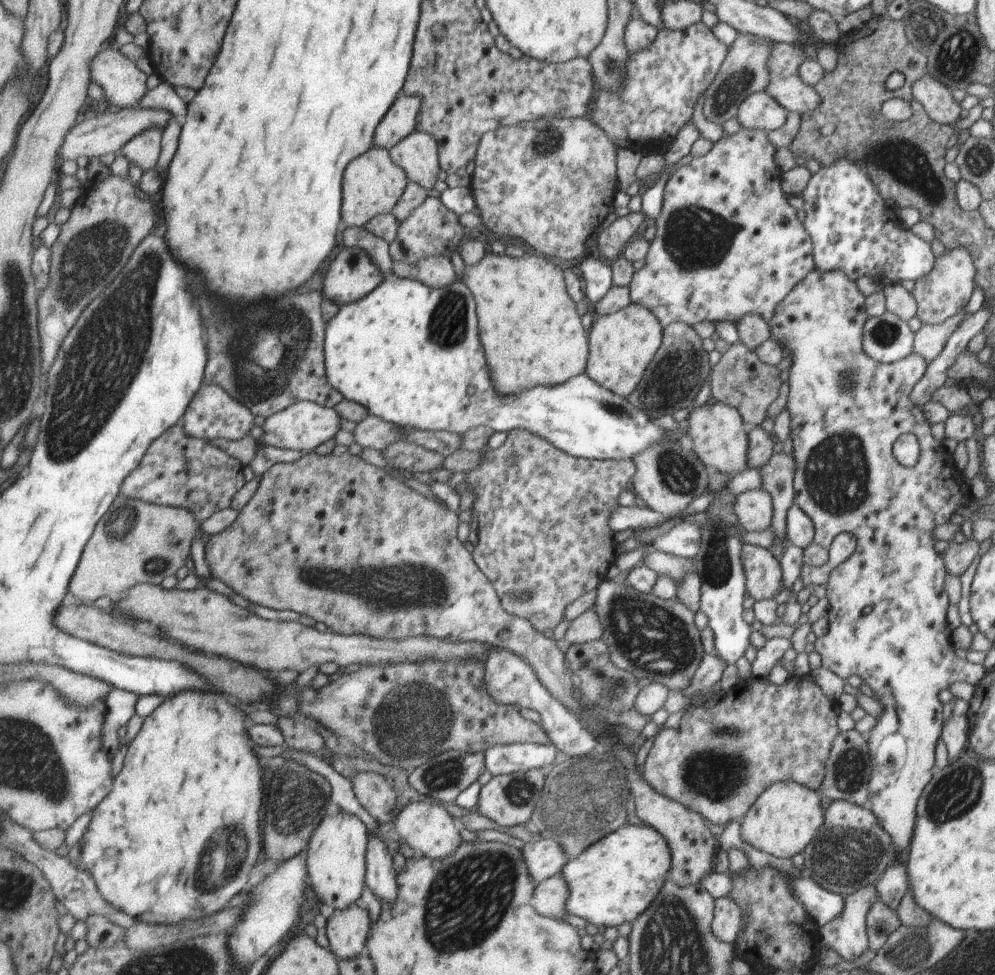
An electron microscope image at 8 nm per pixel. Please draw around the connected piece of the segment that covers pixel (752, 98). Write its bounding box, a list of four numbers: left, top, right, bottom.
[735,90,786,132]

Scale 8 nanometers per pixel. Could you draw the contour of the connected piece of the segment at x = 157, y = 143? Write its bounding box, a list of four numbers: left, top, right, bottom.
[121,127,163,172]

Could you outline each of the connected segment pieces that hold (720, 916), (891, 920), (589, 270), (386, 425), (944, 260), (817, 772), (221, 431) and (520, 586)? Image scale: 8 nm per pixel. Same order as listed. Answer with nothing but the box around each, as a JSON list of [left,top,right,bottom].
[[710,897,742,943],[866,900,901,950],[576,253,612,307],[353,414,406,452],[910,246,975,325],[641,676,837,829],[183,382,255,441],[465,429,636,631]]

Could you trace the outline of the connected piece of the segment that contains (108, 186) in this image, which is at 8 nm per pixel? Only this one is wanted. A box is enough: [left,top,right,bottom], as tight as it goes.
[39,175,155,386]

